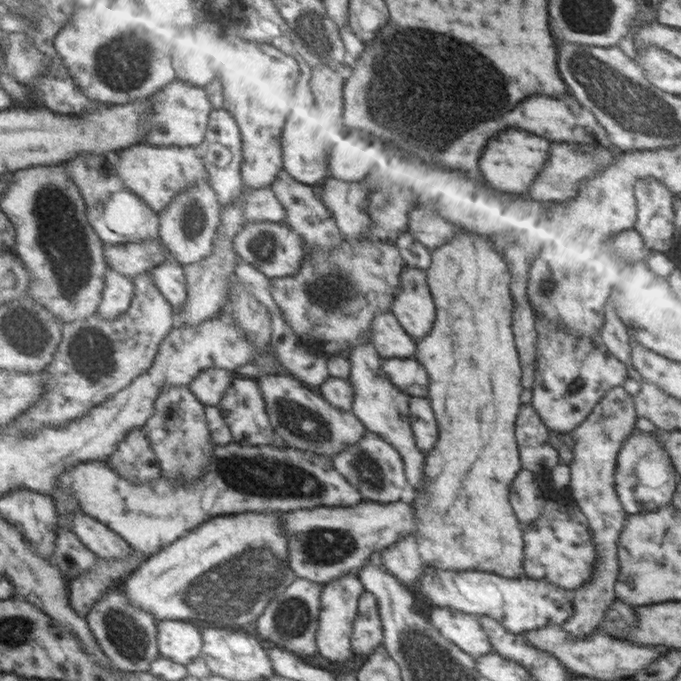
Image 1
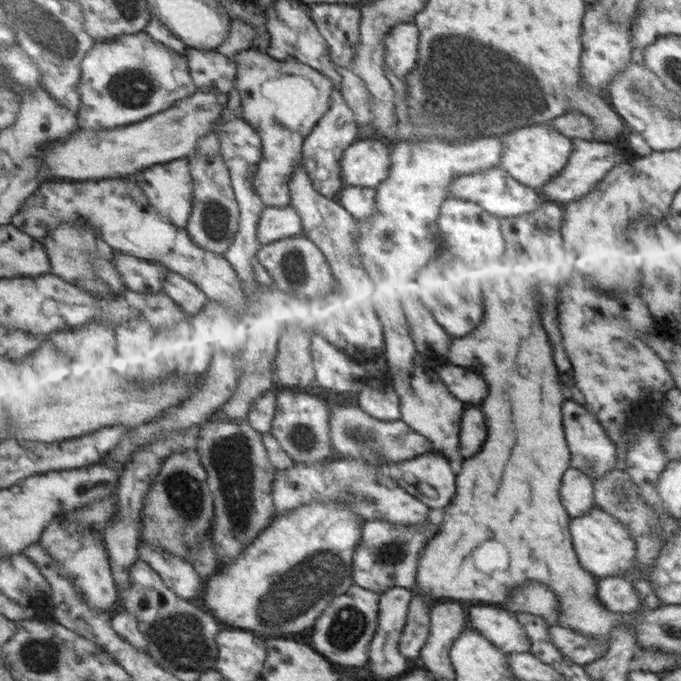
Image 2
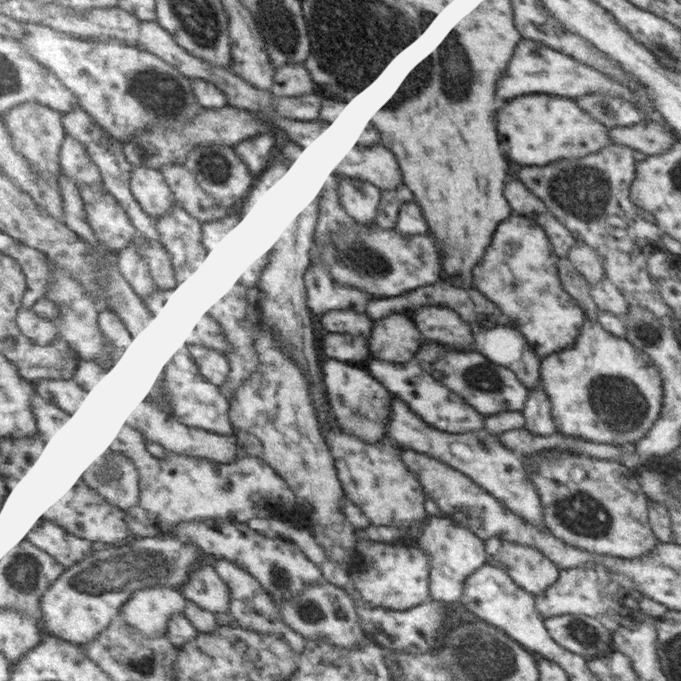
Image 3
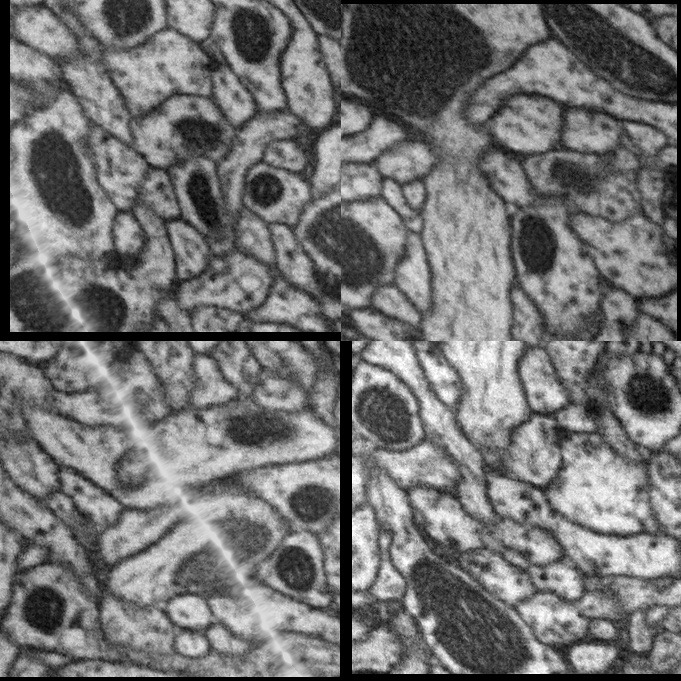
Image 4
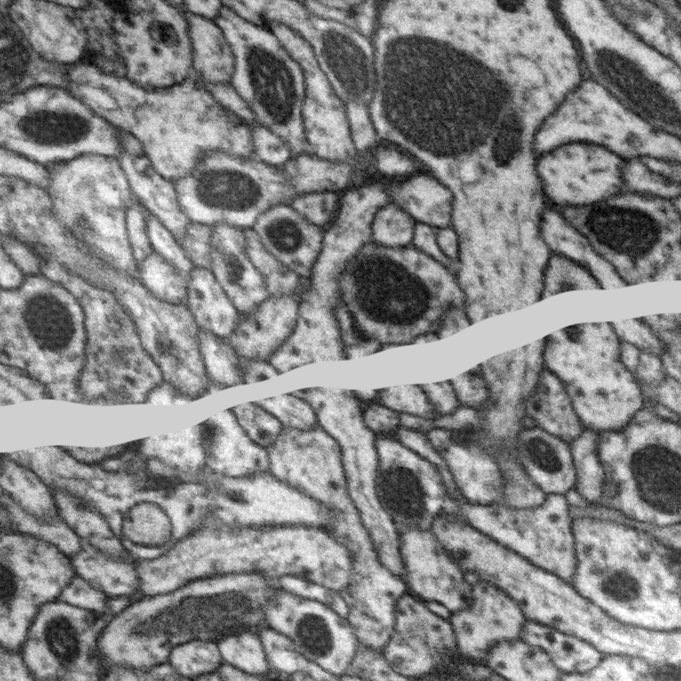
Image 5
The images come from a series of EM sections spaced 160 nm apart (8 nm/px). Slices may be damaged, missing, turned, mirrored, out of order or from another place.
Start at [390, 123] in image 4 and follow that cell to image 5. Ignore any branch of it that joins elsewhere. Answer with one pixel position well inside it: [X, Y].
[317, 352]

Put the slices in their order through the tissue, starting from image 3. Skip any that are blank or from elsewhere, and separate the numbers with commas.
3, 5, 4, 1, 2

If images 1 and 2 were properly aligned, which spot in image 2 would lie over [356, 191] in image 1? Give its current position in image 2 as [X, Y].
[380, 201]

